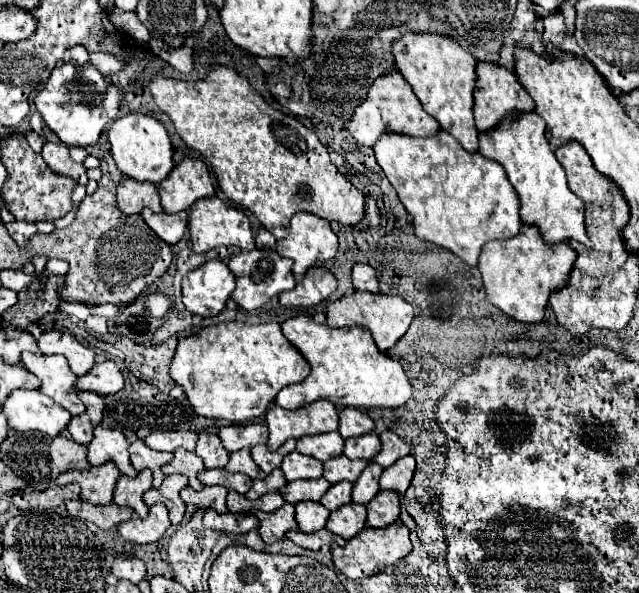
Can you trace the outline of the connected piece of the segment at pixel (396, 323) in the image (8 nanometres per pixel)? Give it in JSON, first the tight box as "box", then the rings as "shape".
{"box":[326,290,416,350],"shape":[[[356,290],[336,302],[328,304],[326,312],[326,324],[330,328],[342,328],[342,326],[362,326],[368,328],[376,340],[376,346],[380,350],[390,350],[408,330],[416,310],[408,302],[404,302],[400,296],[386,296],[386,294],[370,294]]]}

